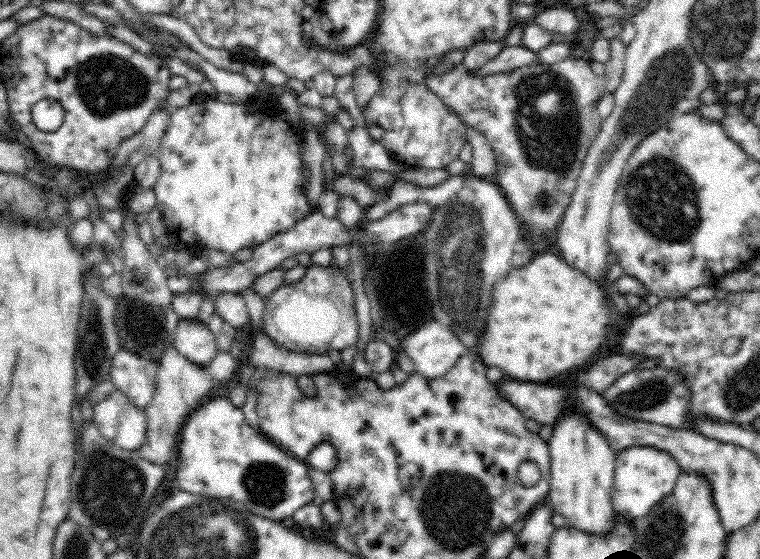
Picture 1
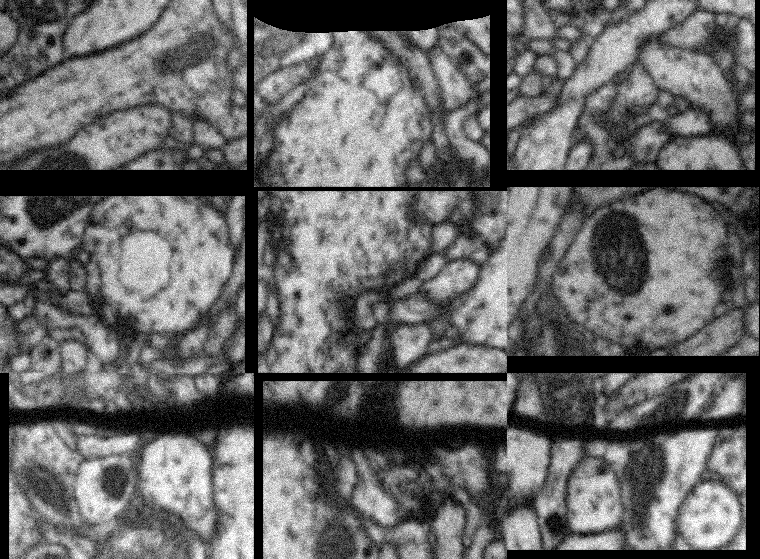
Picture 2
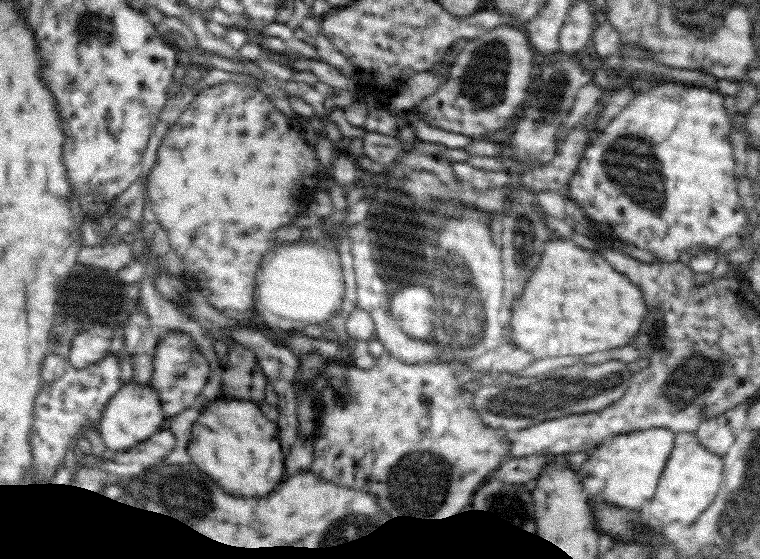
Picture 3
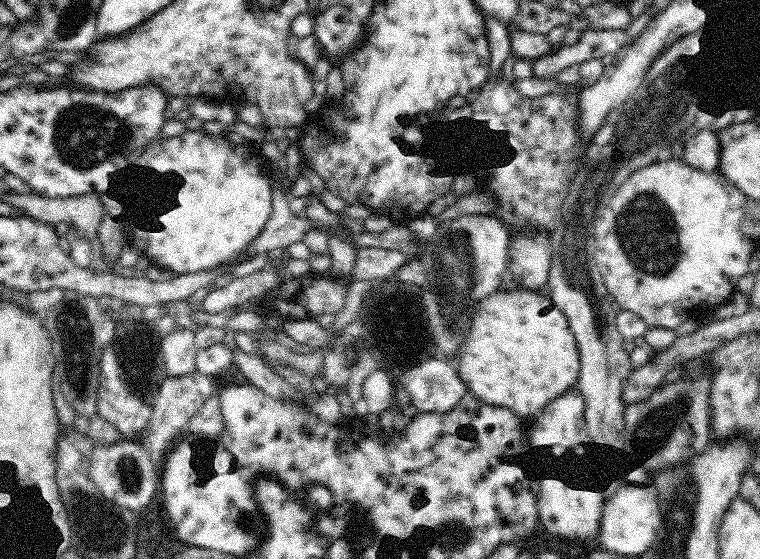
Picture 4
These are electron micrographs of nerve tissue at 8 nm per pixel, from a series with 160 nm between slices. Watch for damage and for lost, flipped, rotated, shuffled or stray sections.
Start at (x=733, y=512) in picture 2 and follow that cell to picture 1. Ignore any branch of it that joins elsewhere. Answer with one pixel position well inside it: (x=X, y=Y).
(x=741, y=485)

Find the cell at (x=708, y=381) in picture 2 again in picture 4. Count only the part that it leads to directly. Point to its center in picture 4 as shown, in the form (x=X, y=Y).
(x=675, y=422)

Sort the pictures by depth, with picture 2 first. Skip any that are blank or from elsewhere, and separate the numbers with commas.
2, 4, 1, 3

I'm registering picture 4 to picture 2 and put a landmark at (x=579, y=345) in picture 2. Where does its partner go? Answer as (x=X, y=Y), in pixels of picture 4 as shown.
(x=611, y=321)

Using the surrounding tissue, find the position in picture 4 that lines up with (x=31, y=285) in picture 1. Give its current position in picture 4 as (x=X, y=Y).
(x=17, y=322)

